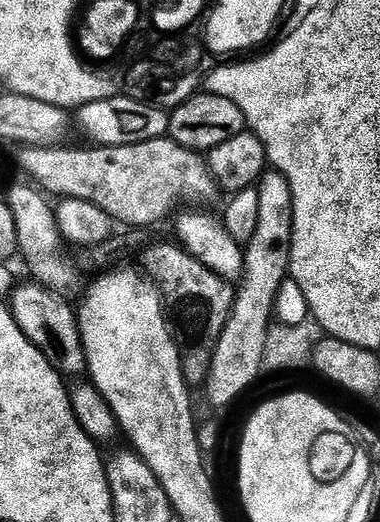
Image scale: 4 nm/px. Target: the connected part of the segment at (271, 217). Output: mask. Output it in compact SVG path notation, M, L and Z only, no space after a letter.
M269 169L258 182L258 221L255 231L245 246L244 278L237 286L231 317L224 326L222 337L211 361L211 372L204 385L209 401L216 407L226 407L236 400L262 373L266 341L274 317L276 295L291 270L293 241L293 193L289 182L280 171Z

